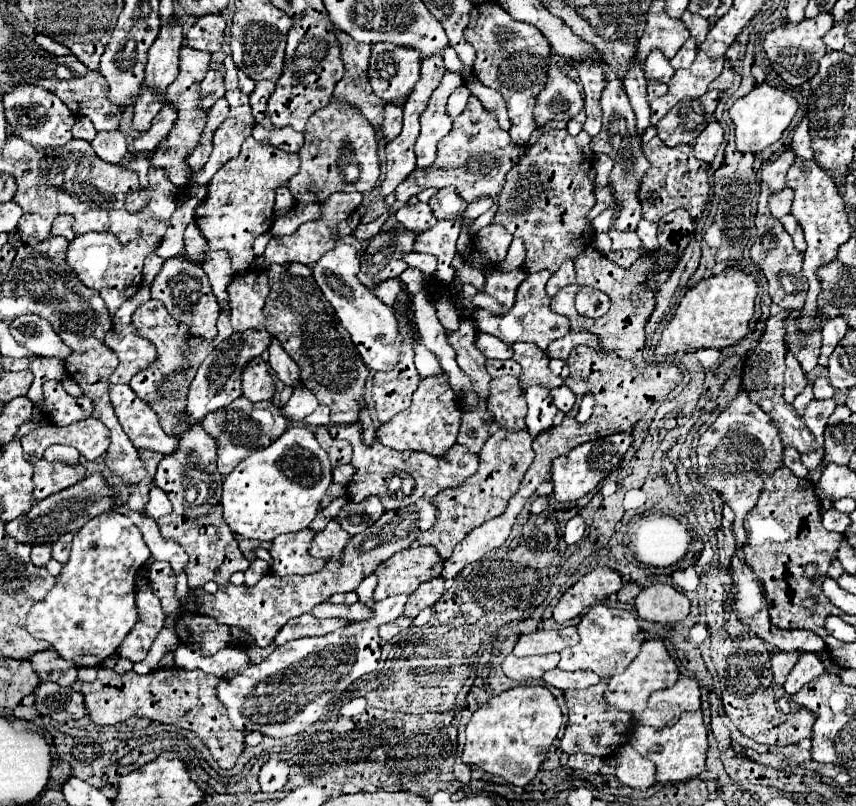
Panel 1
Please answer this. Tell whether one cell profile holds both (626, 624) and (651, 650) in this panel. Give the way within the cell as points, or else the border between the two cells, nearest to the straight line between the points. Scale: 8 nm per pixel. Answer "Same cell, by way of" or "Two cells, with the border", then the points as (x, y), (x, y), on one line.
Two cells, with the border (608, 679), (611, 679), (615, 674), (623, 672), (633, 662), (638, 656), (640, 647), (646, 638)

